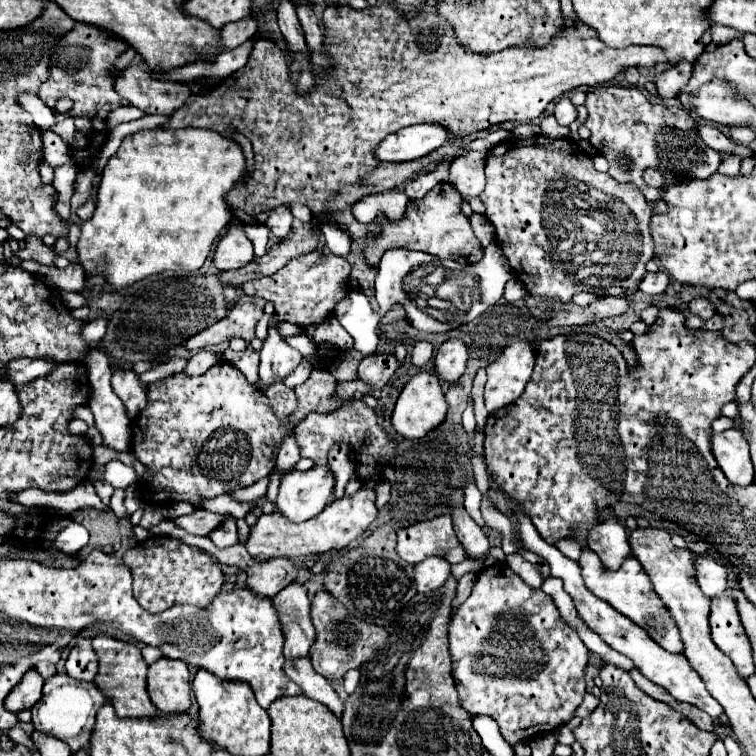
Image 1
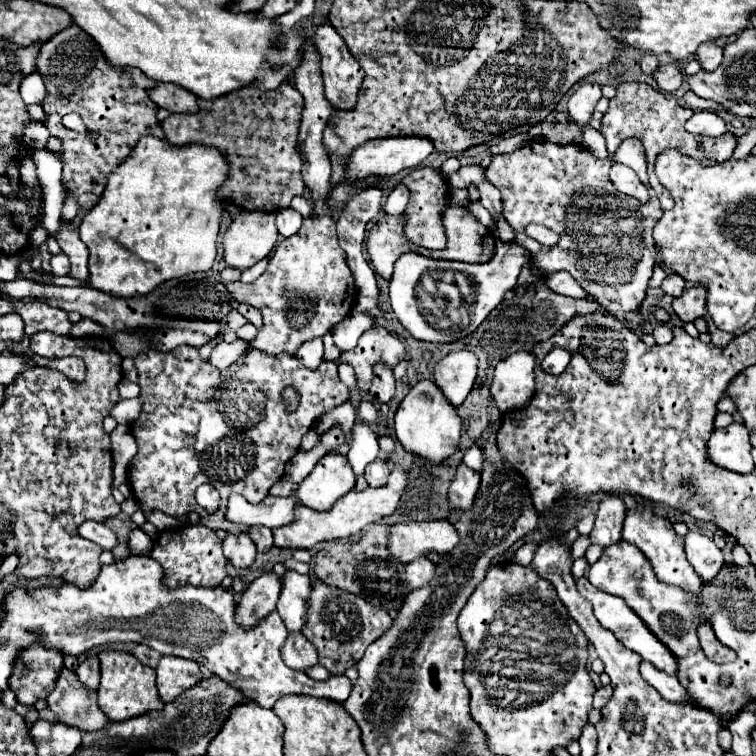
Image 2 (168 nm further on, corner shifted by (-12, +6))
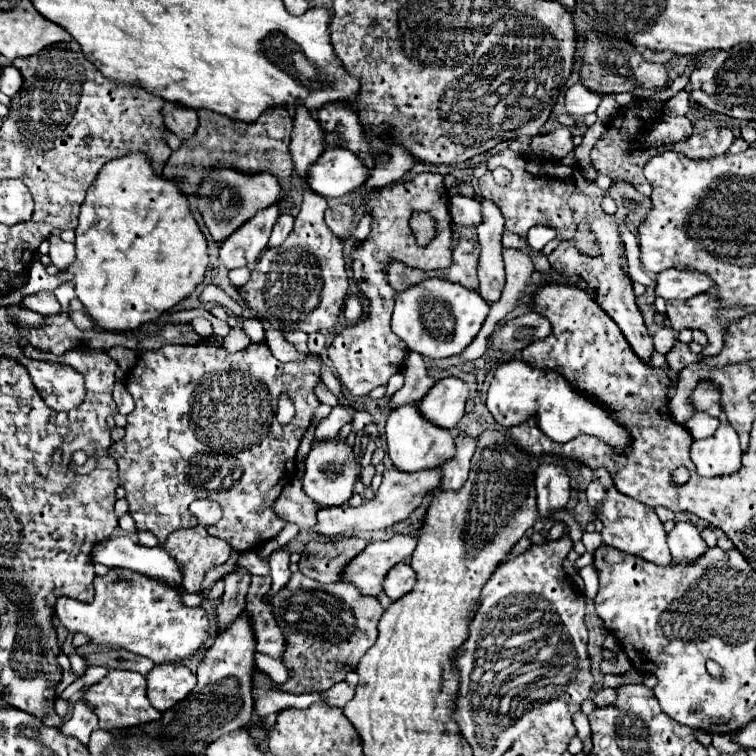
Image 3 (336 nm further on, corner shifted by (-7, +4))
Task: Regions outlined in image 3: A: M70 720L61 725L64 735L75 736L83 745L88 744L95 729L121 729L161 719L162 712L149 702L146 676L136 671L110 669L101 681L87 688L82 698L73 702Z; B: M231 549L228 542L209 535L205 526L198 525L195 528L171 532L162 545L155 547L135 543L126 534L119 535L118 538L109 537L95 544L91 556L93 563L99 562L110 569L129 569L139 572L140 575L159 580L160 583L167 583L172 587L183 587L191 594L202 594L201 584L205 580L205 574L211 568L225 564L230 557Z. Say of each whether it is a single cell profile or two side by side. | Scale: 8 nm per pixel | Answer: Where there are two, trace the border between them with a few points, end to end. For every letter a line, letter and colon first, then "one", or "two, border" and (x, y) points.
A: two, border (84, 696), (84, 700), (97, 717), (98, 727)
B: two, border (162, 545), (164, 551), (181, 571), (182, 586)

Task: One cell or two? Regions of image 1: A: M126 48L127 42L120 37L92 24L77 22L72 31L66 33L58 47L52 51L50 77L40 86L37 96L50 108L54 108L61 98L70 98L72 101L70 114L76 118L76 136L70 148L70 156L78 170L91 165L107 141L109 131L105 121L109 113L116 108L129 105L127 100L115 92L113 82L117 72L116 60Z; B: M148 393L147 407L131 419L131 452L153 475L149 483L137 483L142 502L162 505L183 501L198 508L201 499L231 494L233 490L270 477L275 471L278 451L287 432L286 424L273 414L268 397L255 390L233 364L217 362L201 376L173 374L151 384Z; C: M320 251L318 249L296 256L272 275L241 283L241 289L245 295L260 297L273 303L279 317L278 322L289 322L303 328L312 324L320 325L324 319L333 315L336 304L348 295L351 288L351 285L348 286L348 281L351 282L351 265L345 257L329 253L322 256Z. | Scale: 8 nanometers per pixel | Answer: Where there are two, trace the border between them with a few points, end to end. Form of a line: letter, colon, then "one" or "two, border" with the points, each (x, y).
A: one
B: one
C: one

